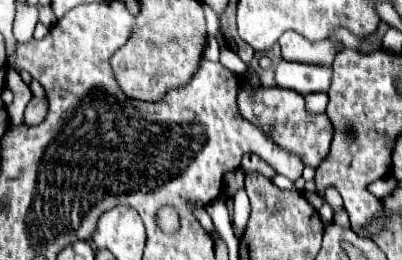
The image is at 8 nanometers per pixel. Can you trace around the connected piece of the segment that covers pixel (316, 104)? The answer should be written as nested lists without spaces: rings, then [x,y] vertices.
[[[304,94],[308,110],[326,110],[328,94]]]

